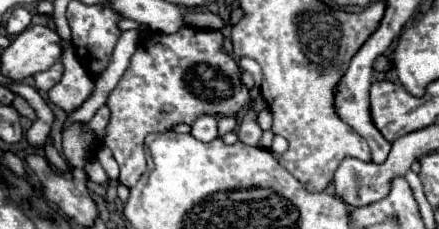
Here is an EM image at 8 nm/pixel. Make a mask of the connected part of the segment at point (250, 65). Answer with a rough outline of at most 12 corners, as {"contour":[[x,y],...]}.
{"contour":[[241,58],[239,66],[253,74],[255,84],[261,84],[261,66],[251,58]]}

